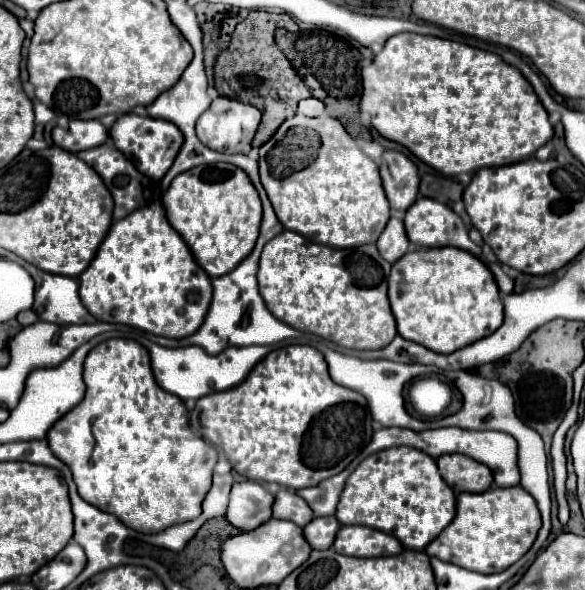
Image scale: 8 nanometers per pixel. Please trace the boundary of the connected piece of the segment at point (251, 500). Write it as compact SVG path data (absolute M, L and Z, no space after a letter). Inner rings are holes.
M252 480L234 482L226 518L240 530L254 530L272 516L272 502L272 494L268 494L262 484Z

